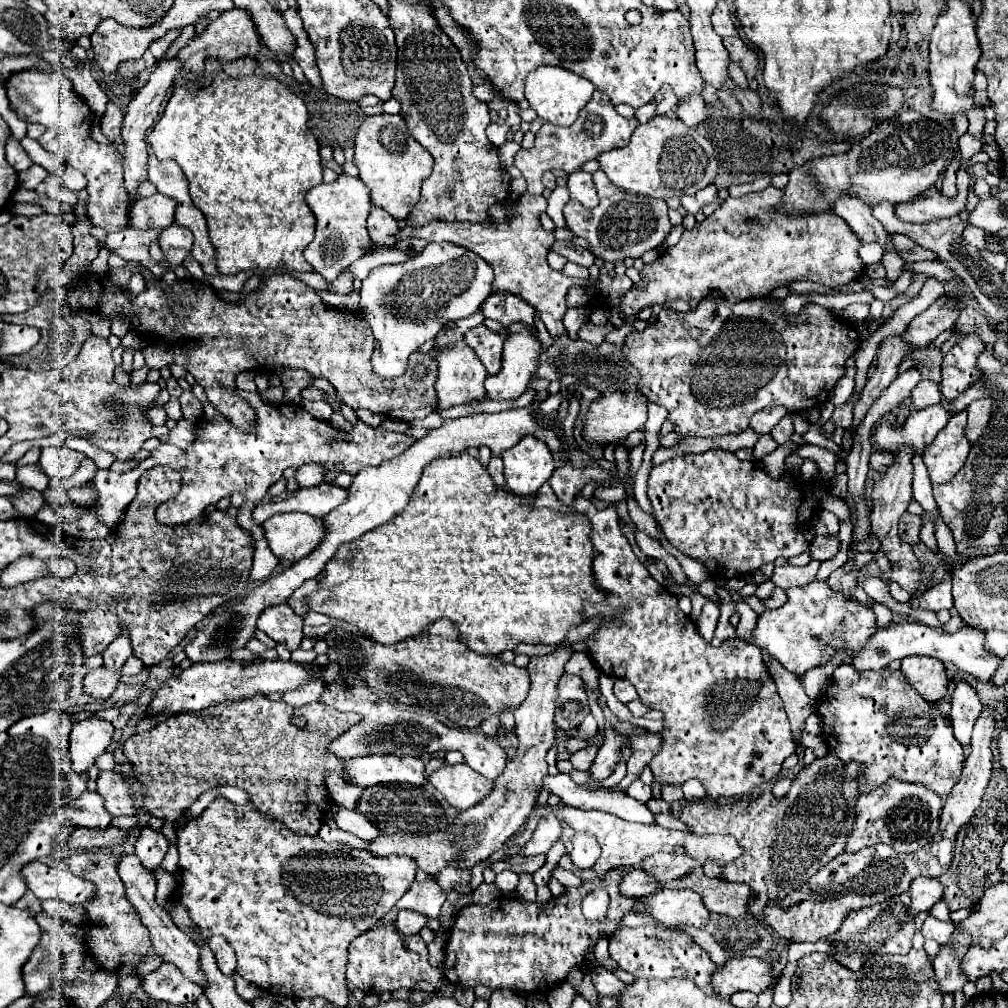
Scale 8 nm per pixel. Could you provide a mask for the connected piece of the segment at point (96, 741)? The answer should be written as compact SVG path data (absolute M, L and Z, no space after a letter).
M88 717L74 723L70 731L70 761L76 773L86 773L94 765L94 759L106 751L110 745L114 727L108 721Z

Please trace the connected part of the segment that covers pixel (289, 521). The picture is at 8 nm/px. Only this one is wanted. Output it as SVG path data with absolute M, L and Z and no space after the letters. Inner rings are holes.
M280 513L280 515L274 515L274 517L270 517L262 523L262 529L264 529L264 537L268 541L268 547L280 559L280 565L292 565L298 559L302 559L304 555L312 553L318 547L318 543L322 541L324 533L326 533L320 519L312 517L312 515L306 515L306 513Z

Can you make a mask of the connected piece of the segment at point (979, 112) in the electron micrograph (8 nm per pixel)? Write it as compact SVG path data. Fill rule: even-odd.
M976 107L976 109L970 109L966 113L968 121L970 121L970 127L968 127L968 133L976 139L982 139L982 127L986 123L986 117L984 117L984 107Z

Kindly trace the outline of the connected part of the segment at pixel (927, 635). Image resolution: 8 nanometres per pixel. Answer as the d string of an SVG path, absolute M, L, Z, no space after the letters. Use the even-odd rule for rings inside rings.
M902 621L902 623L890 623L884 629L878 629L868 639L866 647L860 651L860 655L852 663L854 663L856 669L878 671L878 669L888 667L890 661L904 659L904 657L910 657L910 655L936 657L942 663L952 663L952 667L956 667L960 671L966 671L966 673L972 673L974 677L978 677L982 681L988 681L996 673L996 667L1002 661L1002 659L998 659L994 655L988 655L984 651L984 631L980 631L980 629L964 625L958 633L950 635L950 633L944 633L942 629L932 629L932 627L926 627L926 625L920 625L920 623Z

